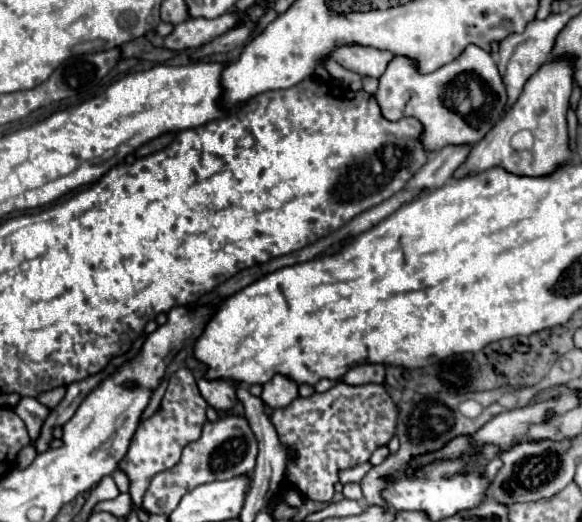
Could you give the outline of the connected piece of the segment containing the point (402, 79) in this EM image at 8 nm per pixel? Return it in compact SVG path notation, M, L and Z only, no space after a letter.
M468 45L454 61L442 65L440 69L422 75L418 73L416 63L410 57L396 55L384 75L379 78L378 91L375 93L378 105L382 107L382 115L390 121L398 121L402 117L416 117L424 127L422 143L426 143L428 151L438 151L450 143L478 143L490 127L502 117L506 109L506 89L502 87L502 79L498 75L498 69L494 65L494 59L490 57L488 51L480 49L478 45Z

